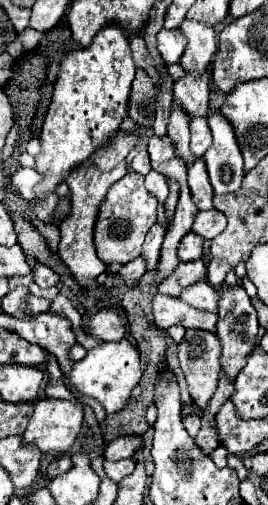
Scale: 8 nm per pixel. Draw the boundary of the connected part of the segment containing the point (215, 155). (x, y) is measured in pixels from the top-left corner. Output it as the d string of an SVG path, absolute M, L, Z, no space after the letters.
M221 113L211 115L207 123L213 133L213 145L203 159L207 163L211 185L217 195L237 191L243 179L243 155L235 141L233 127Z

